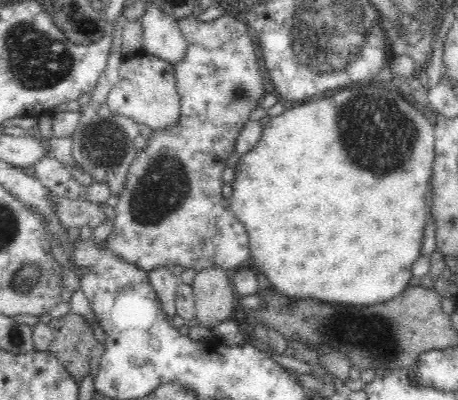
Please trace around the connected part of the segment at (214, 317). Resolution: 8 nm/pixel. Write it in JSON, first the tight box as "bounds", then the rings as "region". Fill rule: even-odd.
{"bounds":[191,268,236,329],"region":[[[220,268],[200,270],[191,286],[195,297],[195,319],[198,325],[212,329],[230,319],[236,294],[226,270]]]}

